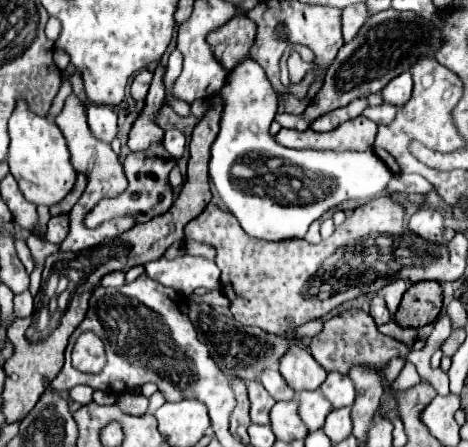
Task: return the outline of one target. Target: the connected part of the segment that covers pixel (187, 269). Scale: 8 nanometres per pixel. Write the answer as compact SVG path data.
M182 255L178 259L156 259L146 263L146 273L184 295L190 295L196 287L204 287L208 291L220 289L220 269L214 261L204 257Z

